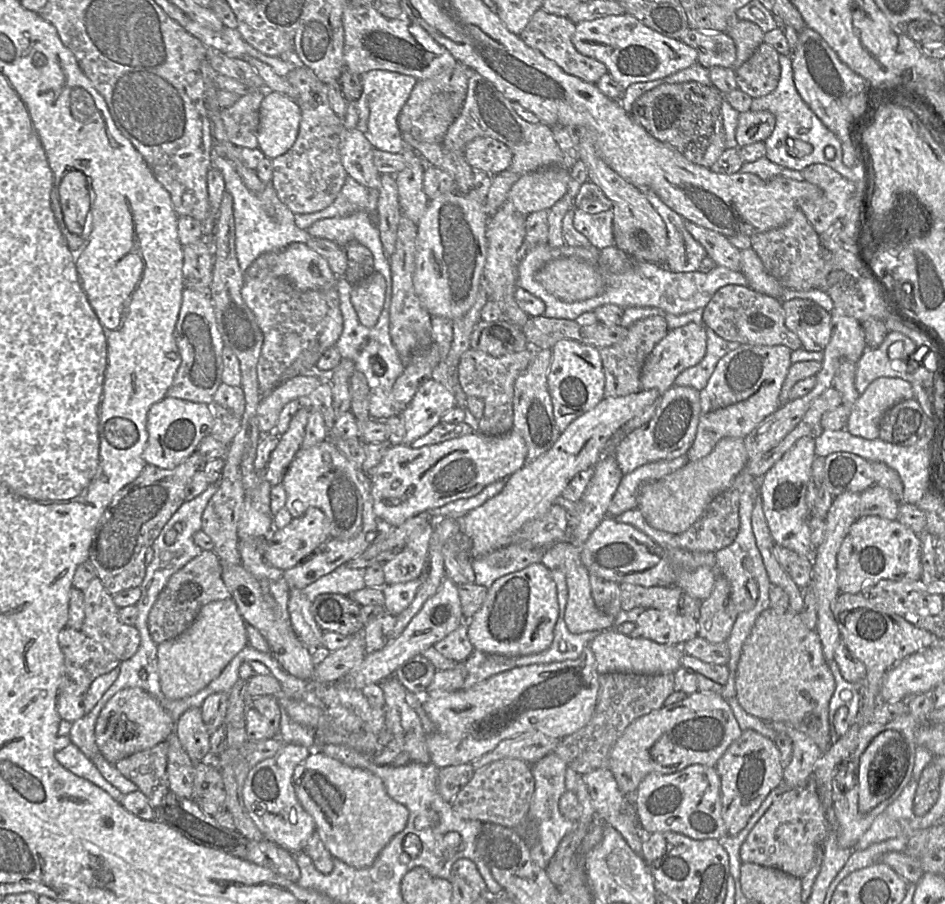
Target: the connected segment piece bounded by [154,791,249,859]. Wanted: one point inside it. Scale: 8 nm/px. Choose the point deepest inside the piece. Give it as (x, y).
(181, 814)

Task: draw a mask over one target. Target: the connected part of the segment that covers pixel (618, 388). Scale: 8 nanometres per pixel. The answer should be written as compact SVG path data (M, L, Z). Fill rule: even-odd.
M651 316L633 323L626 337L612 346L599 349L605 374L605 397L621 397L641 390L640 375L644 363L655 346L667 335L669 329L661 316Z

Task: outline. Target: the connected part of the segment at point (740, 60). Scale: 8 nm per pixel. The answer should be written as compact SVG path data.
M739 20L726 33L734 40L736 45L736 60L732 68L736 71L764 42L765 33L758 25L748 20Z

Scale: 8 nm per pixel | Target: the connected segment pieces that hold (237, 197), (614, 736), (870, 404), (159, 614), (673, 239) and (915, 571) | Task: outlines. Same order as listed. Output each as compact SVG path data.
M209 115L208 117L213 138L211 167L218 169L222 173L225 182L225 192L229 193L233 198L236 255L241 270L243 272L246 271L264 253L281 251L290 243L308 243L312 236L306 230L296 227L294 214L278 198L272 183L265 183L266 187L262 193L257 194L250 191L229 159L217 154L218 144L214 143L213 123Z
M611 672L600 674L598 680L598 699L591 720L580 730L563 738L553 751L557 756L565 761L568 767L576 771L579 775L584 775L600 768L609 768L610 753L617 739L621 736L624 730L639 717L662 708L666 698L675 691L674 673L634 674Z
M879 377L852 406L846 430L853 436L877 439L884 413L897 402L912 398L913 388L908 381L898 377Z
M203 551L171 576L148 616L149 633L156 645L175 639L184 633L203 606L231 597L223 581L222 570L223 566L216 553Z
M643 192L667 228L668 243L664 266L676 273L698 271L707 253L704 247L687 231L686 221L669 208L655 192Z
M862 516L850 527L837 555L838 586L840 592L858 594L863 587L875 585L881 580L916 581L921 580L921 544L918 535L898 520L888 520L880 516Z

